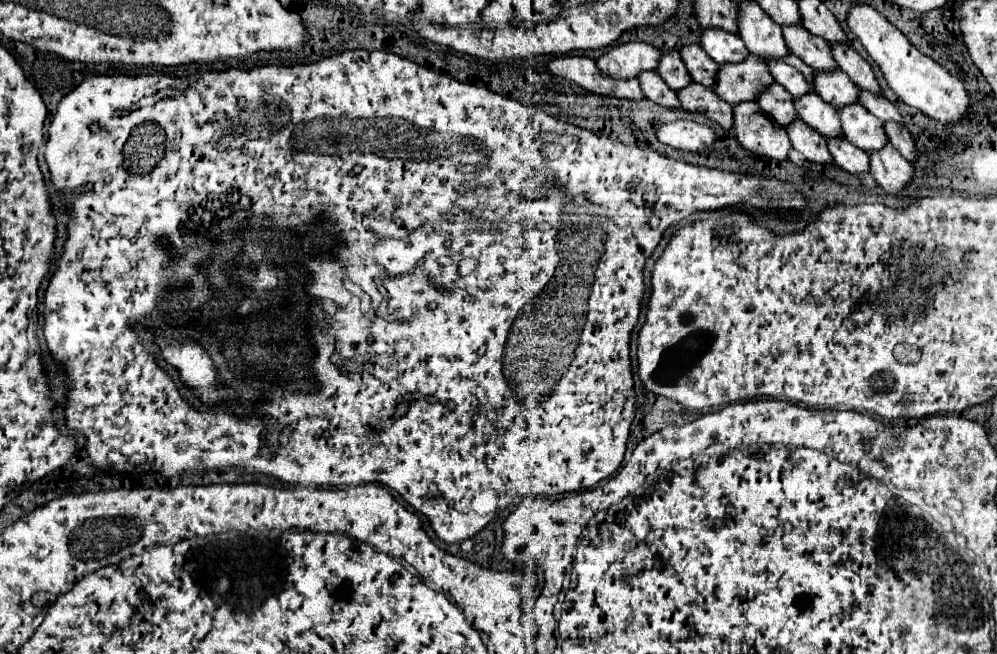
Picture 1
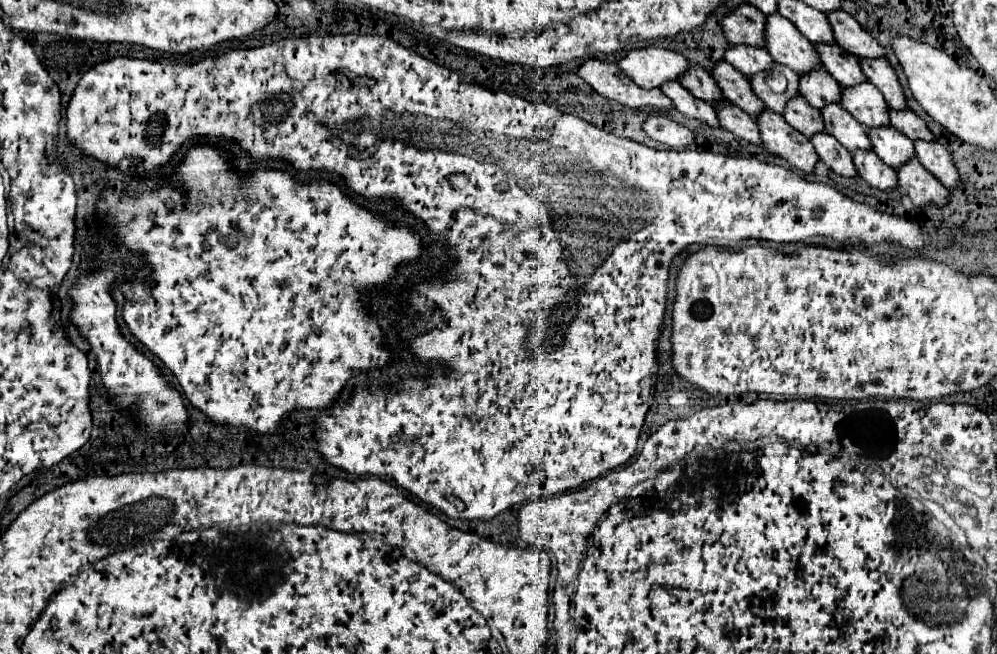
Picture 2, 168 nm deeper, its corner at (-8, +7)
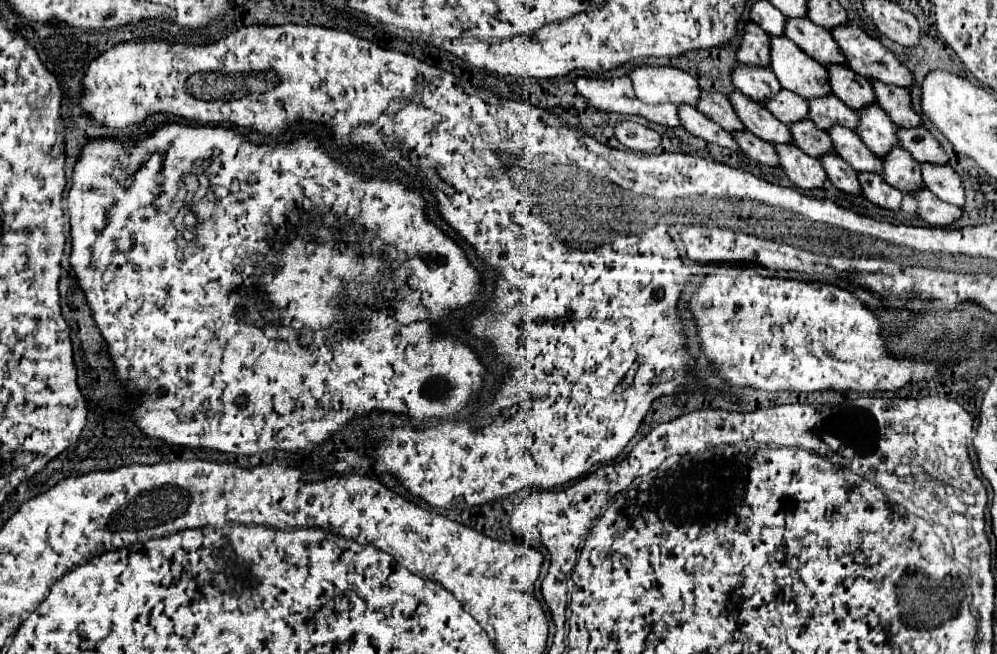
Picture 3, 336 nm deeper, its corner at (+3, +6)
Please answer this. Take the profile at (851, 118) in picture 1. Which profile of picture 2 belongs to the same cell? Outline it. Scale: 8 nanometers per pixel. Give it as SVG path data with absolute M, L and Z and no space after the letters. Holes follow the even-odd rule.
M884 127L884 129L872 129L870 133L872 145L874 145L874 153L892 169L900 169L902 165L906 165L908 161L912 161L916 157L914 151L914 143L908 141L908 137L904 137L898 129L892 127Z

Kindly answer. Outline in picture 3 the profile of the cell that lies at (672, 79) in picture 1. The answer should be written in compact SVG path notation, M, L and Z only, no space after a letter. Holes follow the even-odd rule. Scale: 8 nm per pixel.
M701 90L701 102L697 102L697 110L703 112L707 118L723 126L727 132L743 130L743 122L737 118L735 110L731 108L729 100L721 92L705 92Z

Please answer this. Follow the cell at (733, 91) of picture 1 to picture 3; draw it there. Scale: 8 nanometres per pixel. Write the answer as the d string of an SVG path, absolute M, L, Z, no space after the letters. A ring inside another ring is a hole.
M781 88L773 98L767 98L763 106L783 124L807 118L809 110L805 98L797 98L797 94L789 94L789 90L785 88Z

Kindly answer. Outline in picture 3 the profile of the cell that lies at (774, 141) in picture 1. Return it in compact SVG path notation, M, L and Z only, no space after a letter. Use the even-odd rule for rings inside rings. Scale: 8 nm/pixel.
M775 144L779 164L787 178L803 190L821 188L827 174L817 158L809 158L803 150L797 150L795 144Z

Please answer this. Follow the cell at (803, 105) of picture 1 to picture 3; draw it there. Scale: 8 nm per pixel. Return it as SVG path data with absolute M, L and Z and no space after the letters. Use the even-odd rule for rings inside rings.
M831 126L827 134L833 138L833 150L857 172L877 172L881 174L881 160L857 138L857 134L845 126Z

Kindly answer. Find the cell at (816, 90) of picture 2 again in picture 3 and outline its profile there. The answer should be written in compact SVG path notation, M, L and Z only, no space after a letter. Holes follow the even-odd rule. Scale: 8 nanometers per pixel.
M825 94L825 98L811 98L809 100L809 118L821 128L827 130L833 124L847 126L855 130L859 118L855 110L849 110L835 94Z

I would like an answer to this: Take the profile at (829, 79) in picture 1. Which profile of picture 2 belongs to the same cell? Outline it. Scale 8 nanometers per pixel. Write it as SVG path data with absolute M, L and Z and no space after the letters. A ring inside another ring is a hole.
M868 81L864 85L856 85L856 89L844 89L842 107L868 129L890 125L888 103L884 101L882 93Z

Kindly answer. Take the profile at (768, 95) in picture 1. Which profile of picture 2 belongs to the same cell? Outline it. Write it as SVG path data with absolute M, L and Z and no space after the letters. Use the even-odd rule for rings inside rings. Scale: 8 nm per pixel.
M794 97L792 101L788 101L784 119L788 121L788 125L792 125L796 131L800 131L808 139L824 131L822 113L818 109L812 109L812 105L804 101L804 97Z

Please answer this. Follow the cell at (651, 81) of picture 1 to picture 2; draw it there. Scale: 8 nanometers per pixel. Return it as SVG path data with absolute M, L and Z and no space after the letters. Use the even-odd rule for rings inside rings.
M672 83L672 85L664 85L662 89L664 95L668 95L676 109L686 115L686 117L692 117L692 119L700 119L704 121L706 125L710 127L720 127L720 121L718 121L718 115L716 115L716 109L712 109L708 103L692 97L692 93L688 93L680 83Z

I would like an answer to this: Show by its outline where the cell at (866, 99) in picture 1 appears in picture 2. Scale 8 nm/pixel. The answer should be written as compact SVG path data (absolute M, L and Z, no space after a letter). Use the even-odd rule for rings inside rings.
M906 109L906 111L890 111L890 121L892 121L894 129L904 133L912 141L918 141L918 139L920 141L936 141L936 137L930 133L926 123L910 109Z

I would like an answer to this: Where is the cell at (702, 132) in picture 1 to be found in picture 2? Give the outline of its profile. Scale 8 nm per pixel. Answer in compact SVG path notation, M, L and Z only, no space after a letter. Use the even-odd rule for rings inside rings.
M652 115L644 121L642 125L644 133L658 141L658 143L664 143L668 147L686 147L694 141L694 133L688 131L686 127L678 125L676 121L668 119L666 115Z

